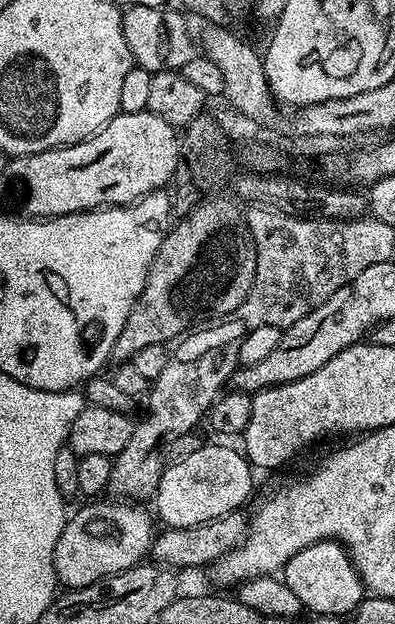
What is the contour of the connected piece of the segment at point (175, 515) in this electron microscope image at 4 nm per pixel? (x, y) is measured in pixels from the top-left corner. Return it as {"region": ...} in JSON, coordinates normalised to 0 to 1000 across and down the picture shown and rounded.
{"region":[[[580,716],[567,723],[527,723],[527,729],[494,729],[489,721],[478,721],[476,728],[486,736],[471,728],[463,731],[476,742],[468,742],[461,732],[443,737],[456,745],[456,748],[446,745],[446,755],[433,755],[425,747],[413,750],[425,768],[408,764],[390,795],[397,819],[392,824],[397,827],[405,824],[425,845],[501,841],[511,835],[549,832],[615,814],[615,806],[625,803],[628,792],[638,787],[638,760],[643,760],[625,734],[608,742],[618,729],[597,736],[608,724]]]}

